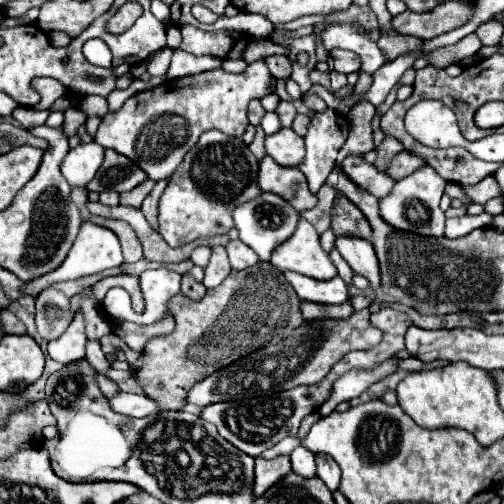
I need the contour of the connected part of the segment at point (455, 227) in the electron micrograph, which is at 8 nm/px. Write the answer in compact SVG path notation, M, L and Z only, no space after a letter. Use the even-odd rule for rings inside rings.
M483 212L483 214L479 214L479 216L469 216L469 214L465 214L465 216L459 216L459 218L447 218L445 236L447 236L447 238L465 236L465 234L469 234L469 232L475 230L475 228L489 226L493 218L495 218L495 216L493 216L493 214L487 214L487 212Z

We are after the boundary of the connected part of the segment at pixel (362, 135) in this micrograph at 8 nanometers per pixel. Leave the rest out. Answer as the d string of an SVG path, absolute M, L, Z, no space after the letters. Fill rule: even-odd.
M357 100L349 112L348 139L337 154L337 164L349 155L363 155L375 149L371 120L375 116L376 107L367 100Z

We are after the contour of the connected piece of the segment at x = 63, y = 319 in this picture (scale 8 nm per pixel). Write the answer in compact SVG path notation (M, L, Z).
M47 288L35 296L35 326L43 340L59 338L71 320L69 298L61 290Z

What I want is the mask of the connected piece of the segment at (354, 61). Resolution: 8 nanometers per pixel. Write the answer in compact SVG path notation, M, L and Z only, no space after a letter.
M333 50L331 56L333 56L333 68L337 72L351 74L351 72L359 72L359 68L361 68L361 60L359 60L359 56L355 56L355 52Z

